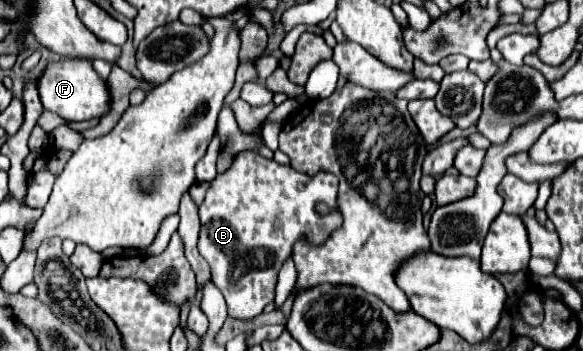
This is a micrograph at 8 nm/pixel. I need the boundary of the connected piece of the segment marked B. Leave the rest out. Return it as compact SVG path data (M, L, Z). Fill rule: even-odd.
M240 152L230 170L224 174L218 174L216 180L212 180L210 190L206 192L206 198L200 212L200 254L212 268L212 282L226 298L228 316L238 320L252 320L258 316L266 304L274 302L274 290L276 290L276 278L286 262L286 258L292 254L292 246L300 236L308 236L310 242L322 244L330 232L334 232L342 220L336 212L336 194L338 194L338 180L336 176L328 172L320 172L316 176L304 176L292 168L286 168L274 160L268 160L256 152ZM326 202L334 212L328 216L318 216L314 204Z

